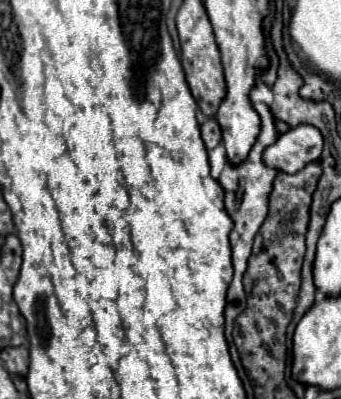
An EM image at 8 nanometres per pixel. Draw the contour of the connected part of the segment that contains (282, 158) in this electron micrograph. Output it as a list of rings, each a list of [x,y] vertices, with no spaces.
[[[301,124],[287,130],[277,138],[275,144],[265,148],[263,162],[277,172],[295,174],[309,162],[319,160],[323,150],[323,136],[317,128]]]

